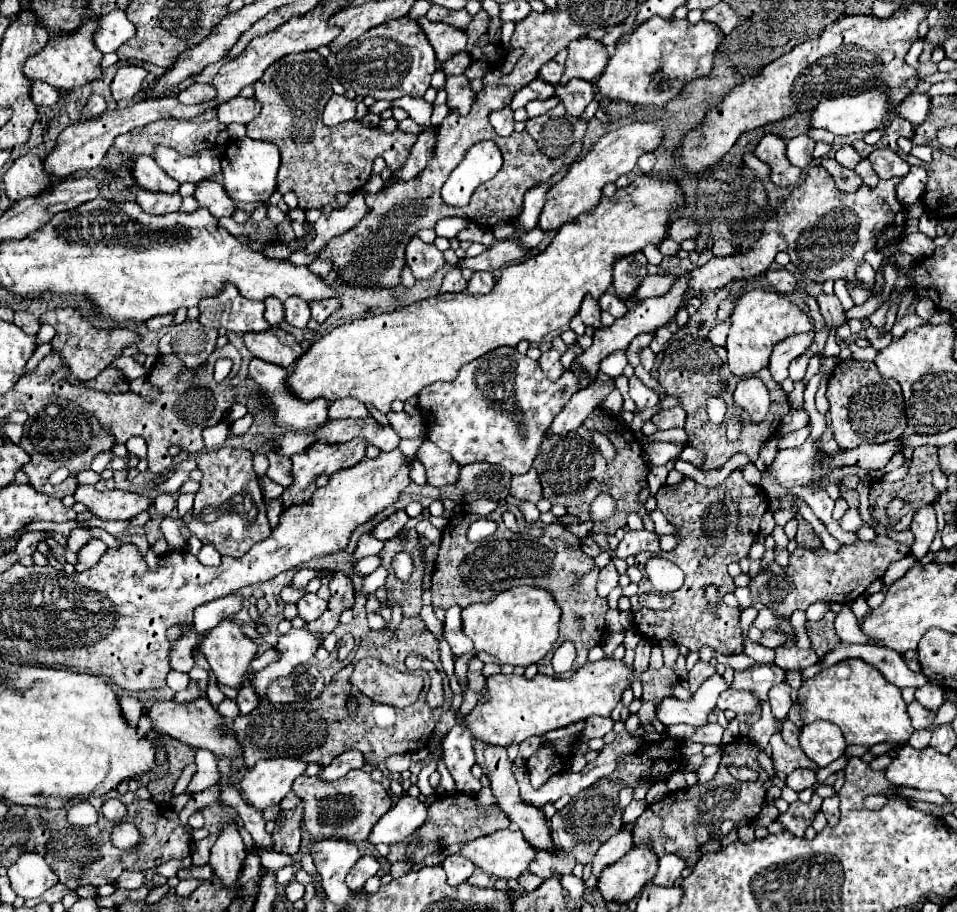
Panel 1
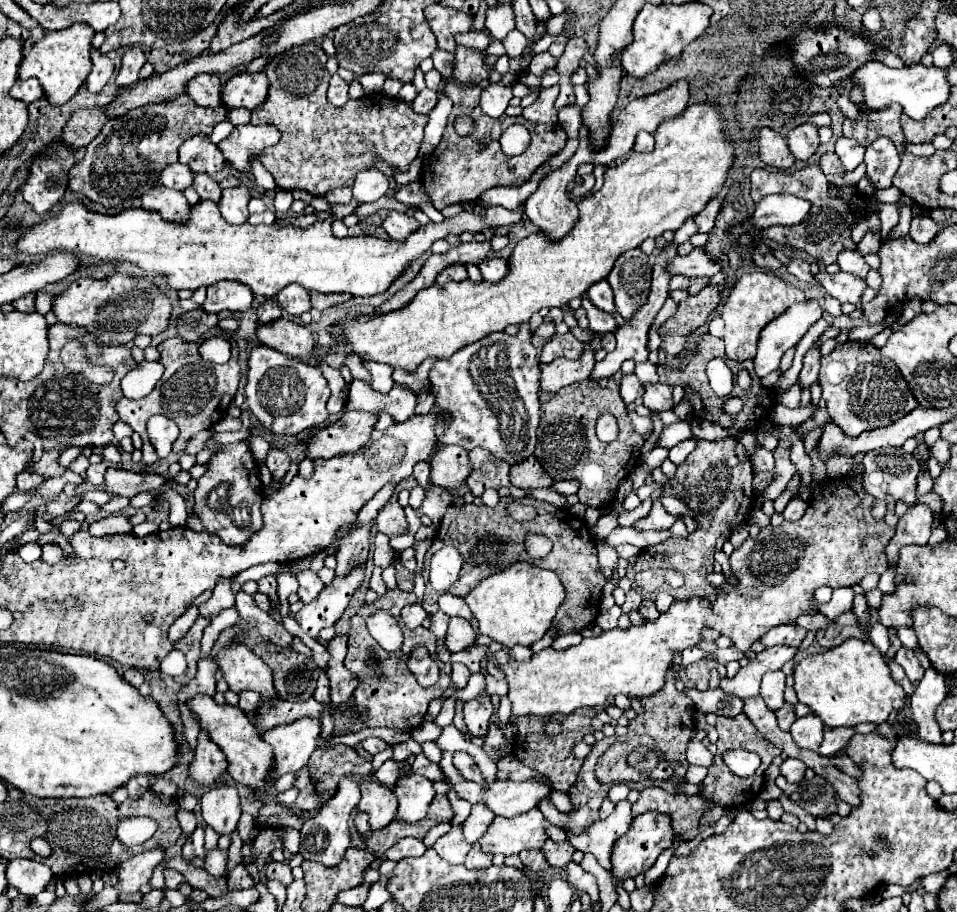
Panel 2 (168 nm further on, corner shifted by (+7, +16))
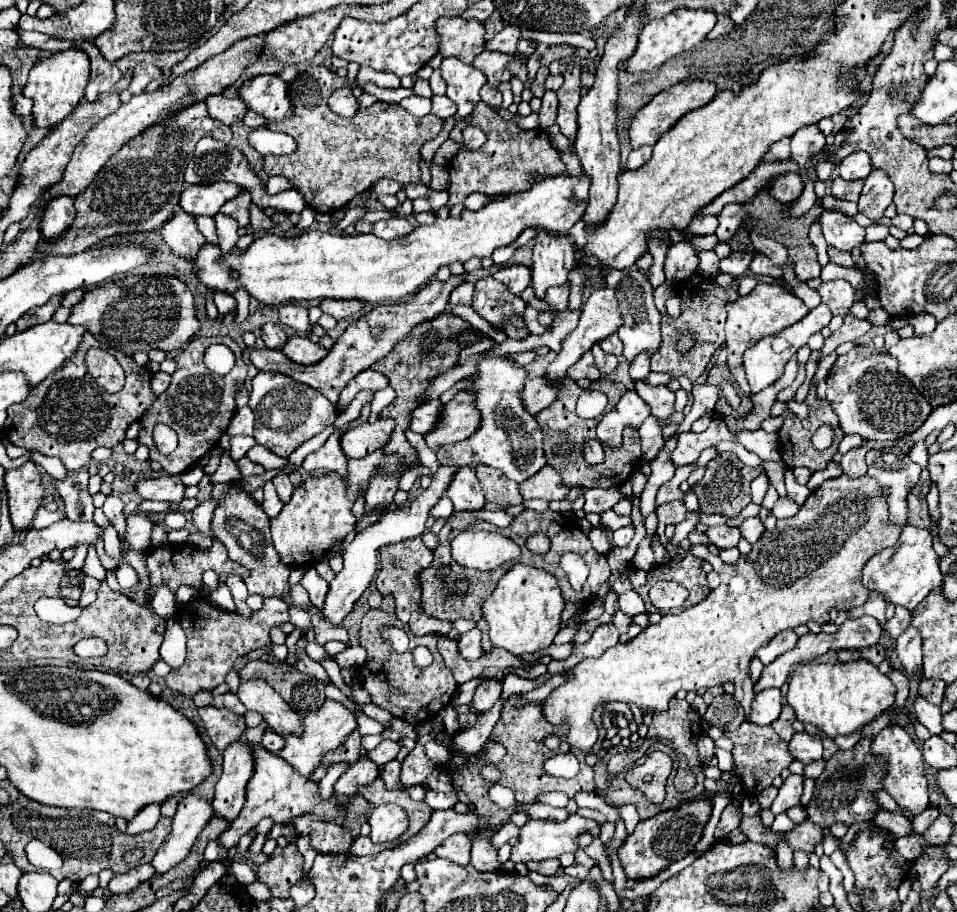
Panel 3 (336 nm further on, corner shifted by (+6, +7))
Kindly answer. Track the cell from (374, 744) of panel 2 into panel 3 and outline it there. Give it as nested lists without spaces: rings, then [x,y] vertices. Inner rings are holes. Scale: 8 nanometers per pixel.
[[[383,741],[381,745],[377,745],[373,751],[367,751],[367,757],[375,763],[375,765],[385,765],[389,761],[393,761],[399,753],[399,745],[395,741]]]

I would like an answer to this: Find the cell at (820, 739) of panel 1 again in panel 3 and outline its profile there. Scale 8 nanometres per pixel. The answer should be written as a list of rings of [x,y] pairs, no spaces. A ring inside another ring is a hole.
[[[795,733],[793,739],[789,741],[789,751],[793,755],[793,759],[801,761],[801,763],[811,763],[815,759],[821,759],[823,755],[823,745],[821,745],[821,737],[819,735],[811,735],[811,733]]]

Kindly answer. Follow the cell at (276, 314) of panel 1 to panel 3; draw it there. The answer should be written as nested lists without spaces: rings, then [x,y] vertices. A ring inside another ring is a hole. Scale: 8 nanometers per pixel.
[[[265,323],[261,327],[261,339],[265,341],[265,345],[269,349],[277,349],[277,347],[283,347],[283,343],[287,341],[287,333],[277,323]]]

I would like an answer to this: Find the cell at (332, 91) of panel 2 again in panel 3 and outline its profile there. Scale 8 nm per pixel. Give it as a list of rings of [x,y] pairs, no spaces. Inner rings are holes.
[[[341,87],[337,89],[331,97],[329,97],[329,107],[335,115],[341,115],[341,117],[353,117],[355,111],[357,111],[357,99],[351,91],[351,87]]]

